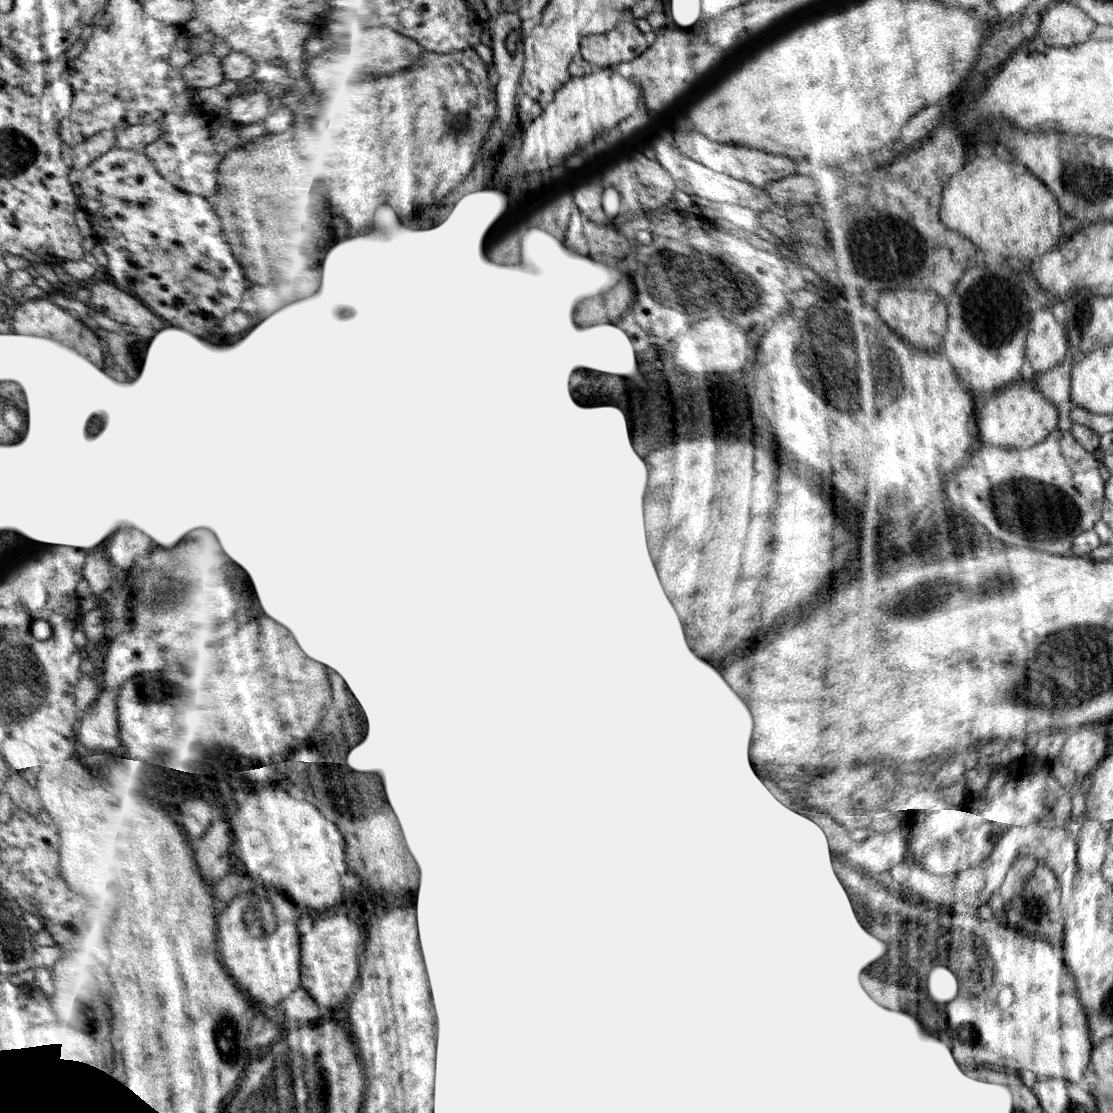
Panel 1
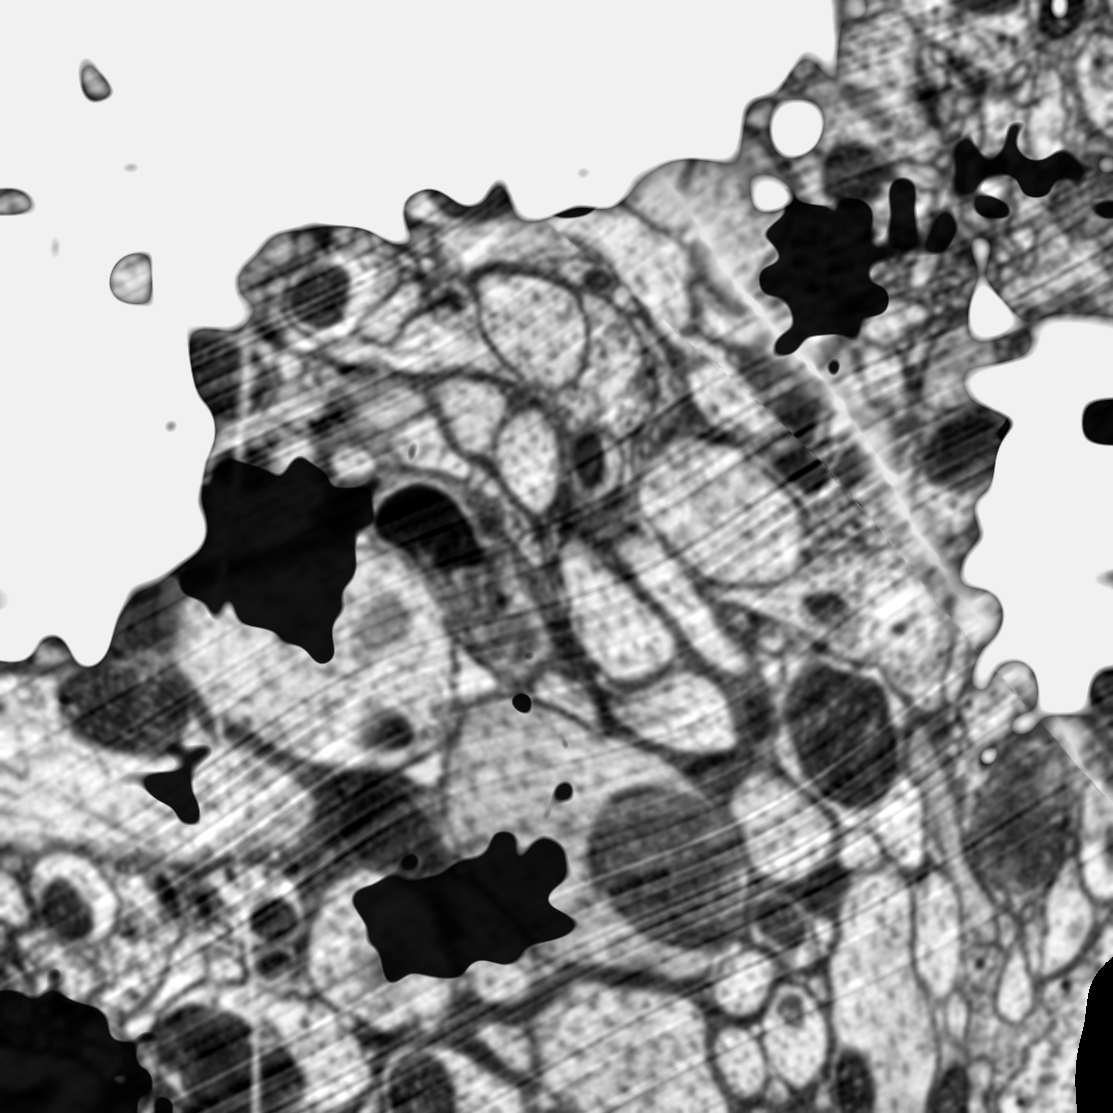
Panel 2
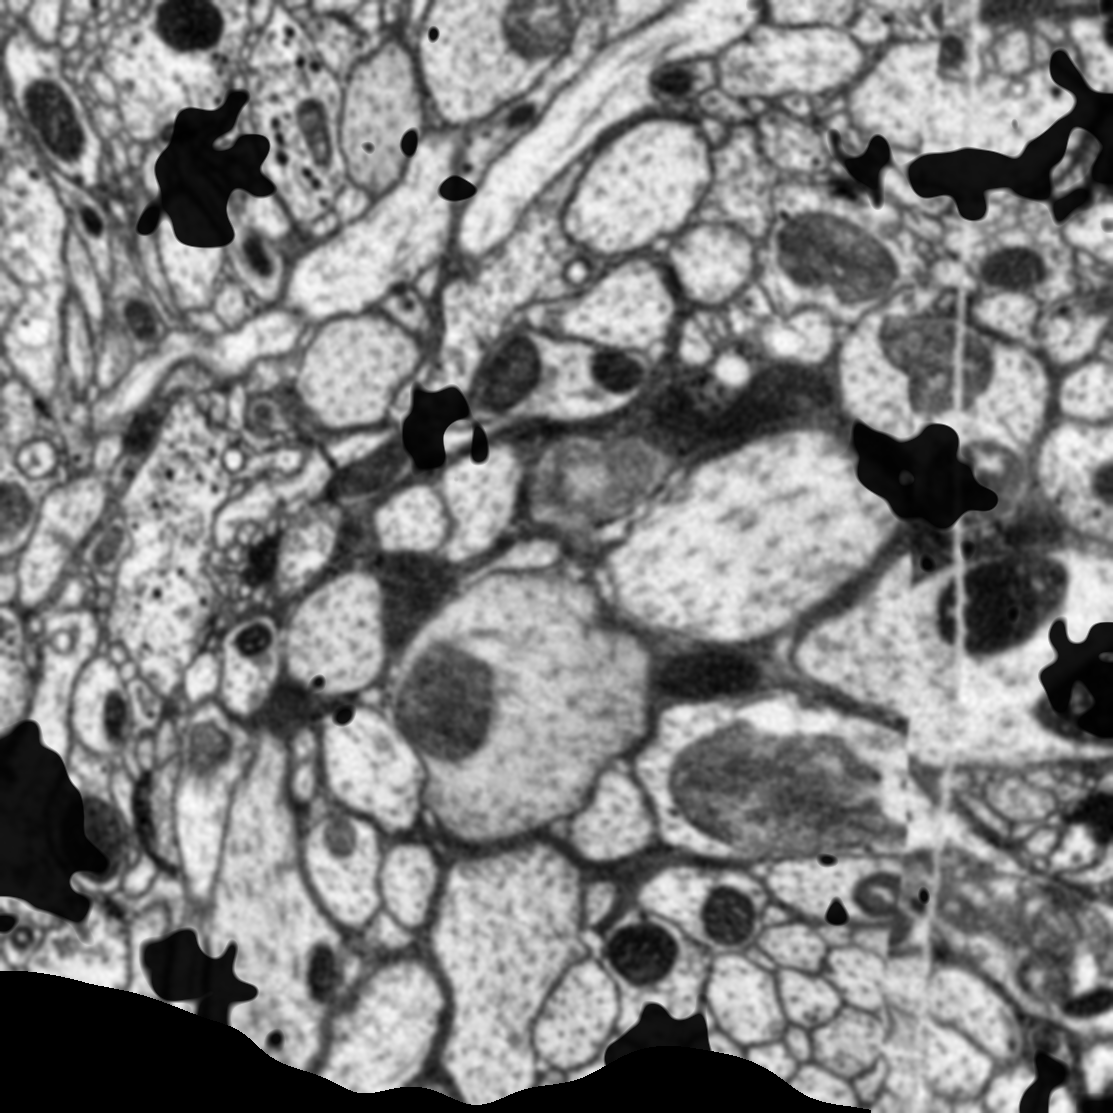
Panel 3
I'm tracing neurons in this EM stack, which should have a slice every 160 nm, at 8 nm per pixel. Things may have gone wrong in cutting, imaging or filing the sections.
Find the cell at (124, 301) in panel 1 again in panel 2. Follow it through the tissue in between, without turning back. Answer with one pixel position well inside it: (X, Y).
(896, 320)

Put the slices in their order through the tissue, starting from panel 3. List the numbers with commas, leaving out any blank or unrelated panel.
3, 1, 2

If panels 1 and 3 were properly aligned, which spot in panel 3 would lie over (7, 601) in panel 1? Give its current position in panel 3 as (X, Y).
(172, 545)

